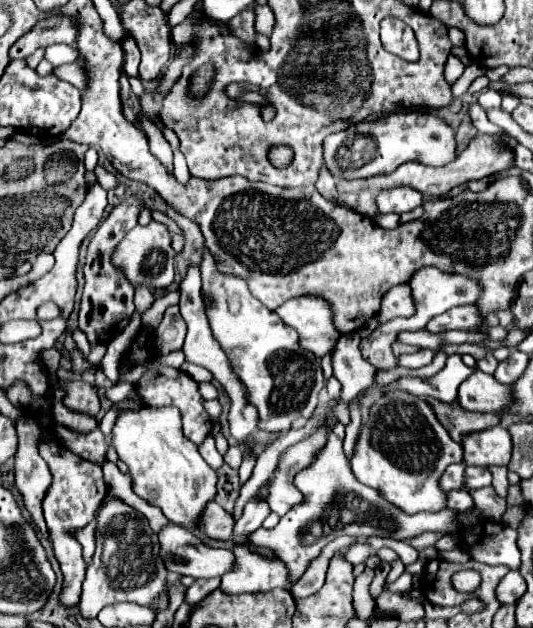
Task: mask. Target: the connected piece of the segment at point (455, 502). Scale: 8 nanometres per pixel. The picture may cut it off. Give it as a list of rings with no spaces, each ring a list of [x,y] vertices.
[[[452,489],[446,493],[446,505],[450,509],[456,509],[460,513],[464,511],[470,511],[472,509],[472,499],[470,499],[470,493],[464,491],[464,489]]]

